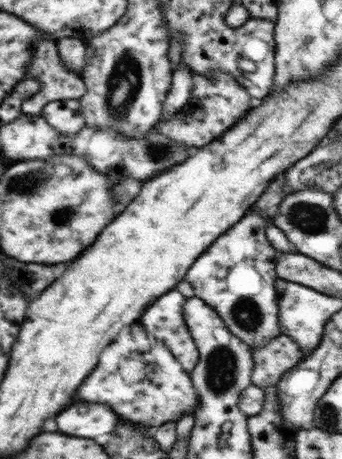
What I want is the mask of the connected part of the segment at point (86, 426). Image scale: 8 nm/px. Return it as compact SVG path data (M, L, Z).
M77 402L61 412L55 422L57 428L69 436L97 438L101 434L113 432L119 418L111 408L107 408L107 404Z

